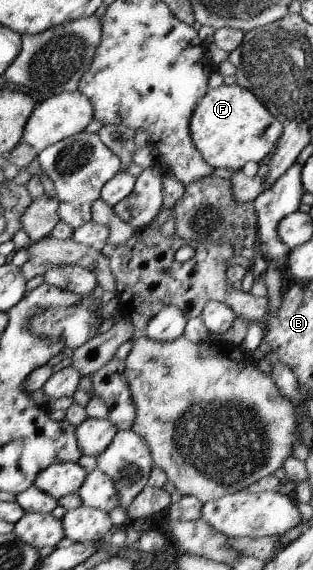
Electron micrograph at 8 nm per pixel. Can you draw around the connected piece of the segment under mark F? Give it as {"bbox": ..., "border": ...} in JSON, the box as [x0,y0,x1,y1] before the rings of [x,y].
{"bbox":[189,84,283,170],"border":[[[235,84],[209,89],[199,100],[190,119],[189,133],[204,162],[215,168],[242,170],[249,161],[260,163],[272,154],[283,126],[255,97],[253,92]]]}

